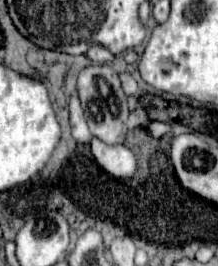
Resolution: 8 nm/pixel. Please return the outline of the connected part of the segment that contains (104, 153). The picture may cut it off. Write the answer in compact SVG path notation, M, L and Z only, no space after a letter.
M93 137L91 141L91 153L95 157L95 161L113 177L117 179L129 179L133 177L133 173L137 171L137 163L135 163L135 155L131 153L131 149L127 149L125 145L117 143L117 145L107 145L101 139Z

